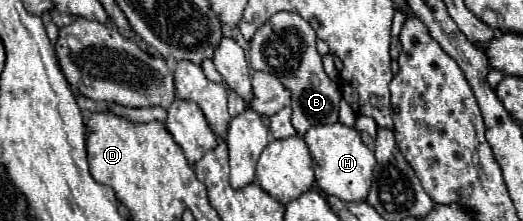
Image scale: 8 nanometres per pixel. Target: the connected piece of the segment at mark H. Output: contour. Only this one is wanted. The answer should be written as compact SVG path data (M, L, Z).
M332 123L332 125L314 125L310 127L306 133L304 133L304 141L310 149L310 155L314 159L314 173L316 173L316 183L318 187L322 189L324 195L334 195L342 201L364 201L368 191L372 186L373 170L376 165L376 159L374 159L374 151L370 151L362 139L360 139L360 133L352 127L346 127L342 123Z

